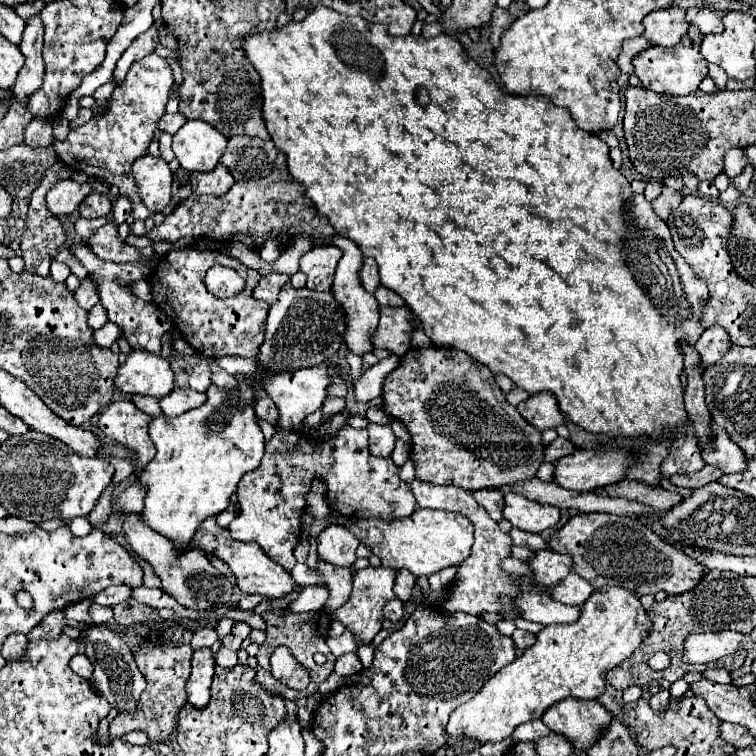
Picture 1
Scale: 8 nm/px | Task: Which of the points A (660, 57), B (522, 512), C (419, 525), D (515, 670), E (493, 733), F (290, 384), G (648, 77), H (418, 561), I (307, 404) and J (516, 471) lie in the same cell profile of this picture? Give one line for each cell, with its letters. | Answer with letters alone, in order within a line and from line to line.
A G
B
C H
D E
F I
J

